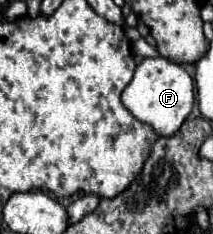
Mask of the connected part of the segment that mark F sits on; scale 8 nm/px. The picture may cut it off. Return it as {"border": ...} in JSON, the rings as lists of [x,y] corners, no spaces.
{"border":[[[164,57],[144,59],[126,89],[122,91],[122,105],[142,123],[150,125],[158,135],[176,135],[194,107],[194,81],[184,67],[166,61]]]}

